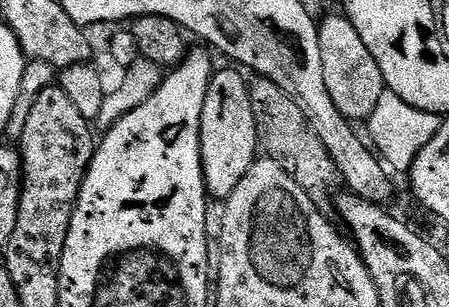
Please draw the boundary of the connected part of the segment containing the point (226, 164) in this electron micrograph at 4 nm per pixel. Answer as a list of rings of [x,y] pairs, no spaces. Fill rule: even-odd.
[[[219,68],[214,78],[208,83],[208,91],[204,95],[204,111],[200,111],[200,155],[202,156],[202,174],[206,184],[206,192],[218,203],[225,202],[226,198],[236,191],[240,179],[248,175],[248,171],[259,160],[260,146],[258,144],[258,128],[256,115],[252,115],[252,99],[250,98],[250,81],[237,73],[239,70]]]

